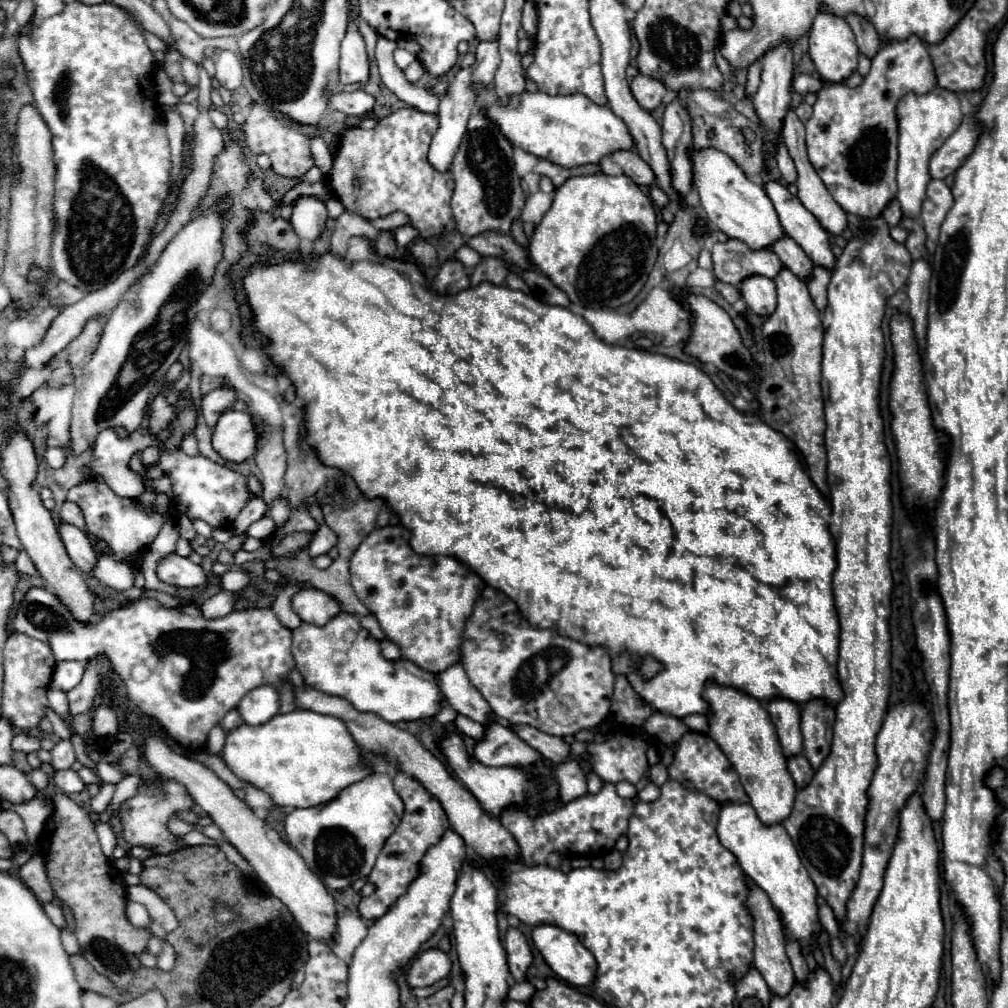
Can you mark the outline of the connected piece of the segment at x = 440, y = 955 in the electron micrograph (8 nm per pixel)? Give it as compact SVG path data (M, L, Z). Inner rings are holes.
M439 948L433 950L425 950L423 954L419 954L407 974L407 982L411 988L423 988L423 986L431 986L435 982L439 982L441 978L447 978L451 972L449 966L449 956L445 952L441 952Z

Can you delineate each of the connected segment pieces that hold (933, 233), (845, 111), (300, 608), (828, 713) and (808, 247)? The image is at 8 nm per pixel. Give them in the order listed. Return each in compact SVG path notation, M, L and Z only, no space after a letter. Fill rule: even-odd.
M931 180L929 186L927 186L927 198L923 202L923 212L921 212L923 228L927 232L929 252L933 252L935 246L937 246L939 228L941 228L951 206L953 206L951 188L943 180Z
M911 36L905 42L891 42L883 46L871 60L871 72L859 88L849 88L845 84L825 84L817 92L813 116L805 122L807 154L829 194L845 212L857 214L861 218L879 218L887 204L897 196L897 102L909 92L927 94L935 86L937 78L927 46L917 36Z
M317 588L299 590L291 598L291 606L303 622L315 626L325 626L331 618L335 618L341 612L341 604L333 596Z
M811 700L801 712L801 732L803 732L803 754L817 770L821 762L831 752L833 740L835 708L827 706L823 700Z
M767 182L765 190L771 196L771 202L781 218L781 224L787 230L787 236L793 238L805 250L805 254L811 258L815 266L833 272L835 268L835 256L831 250L833 240L821 228L817 218L809 210L805 210L797 196L793 196L779 182Z

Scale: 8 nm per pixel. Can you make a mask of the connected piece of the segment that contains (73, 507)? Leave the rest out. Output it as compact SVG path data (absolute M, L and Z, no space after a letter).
M65 502L65 504L63 504L59 518L61 518L63 522L67 522L67 524L73 524L73 526L77 526L77 528L85 530L85 520L83 520L83 514L81 514L79 506L77 506L77 504L73 504L73 502Z

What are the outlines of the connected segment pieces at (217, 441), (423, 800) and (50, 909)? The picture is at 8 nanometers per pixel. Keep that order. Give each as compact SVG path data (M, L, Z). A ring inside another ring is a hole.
M227 410L213 428L213 448L229 462L245 462L257 452L253 416L249 412Z
M397 772L393 776L393 786L405 804L405 812L403 812L403 818L401 818L397 830L385 842L385 846L375 862L373 872L369 874L369 882L375 886L375 892L367 898L361 898L361 902L359 902L359 914L365 920L377 920L387 914L387 910L395 904L395 900L401 898L407 892L409 884L419 876L421 858L425 856L425 852L431 846L435 846L441 840L441 836L445 834L445 830L449 828L449 820L447 820L441 804L437 804L437 798L433 798L429 792L425 792L425 788L421 788L421 784L417 784L417 780L405 776L403 772Z
M49 902L49 904L45 904L43 906L45 908L45 912L47 912L47 916L51 918L51 922L59 928L59 930L63 930L67 924L65 924L65 916L63 916L63 910L57 906L57 904L53 904L53 902Z

